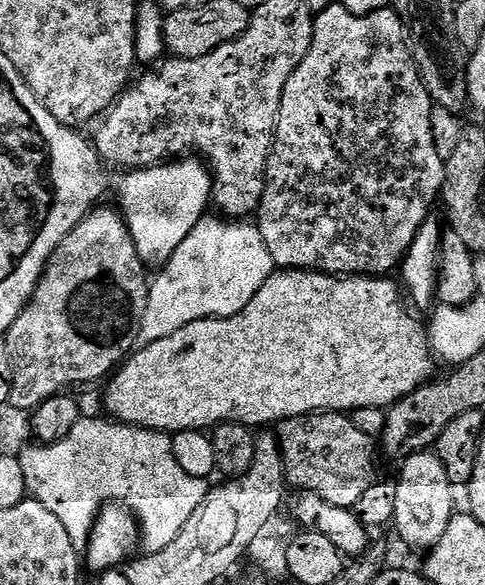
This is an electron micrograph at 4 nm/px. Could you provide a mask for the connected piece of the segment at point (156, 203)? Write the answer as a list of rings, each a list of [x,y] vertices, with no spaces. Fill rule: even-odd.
[[[184,155],[129,172],[125,177],[128,178],[120,185],[118,208],[124,214],[134,247],[138,247],[138,255],[145,266],[163,267],[209,212],[212,205],[212,174],[203,160]]]

